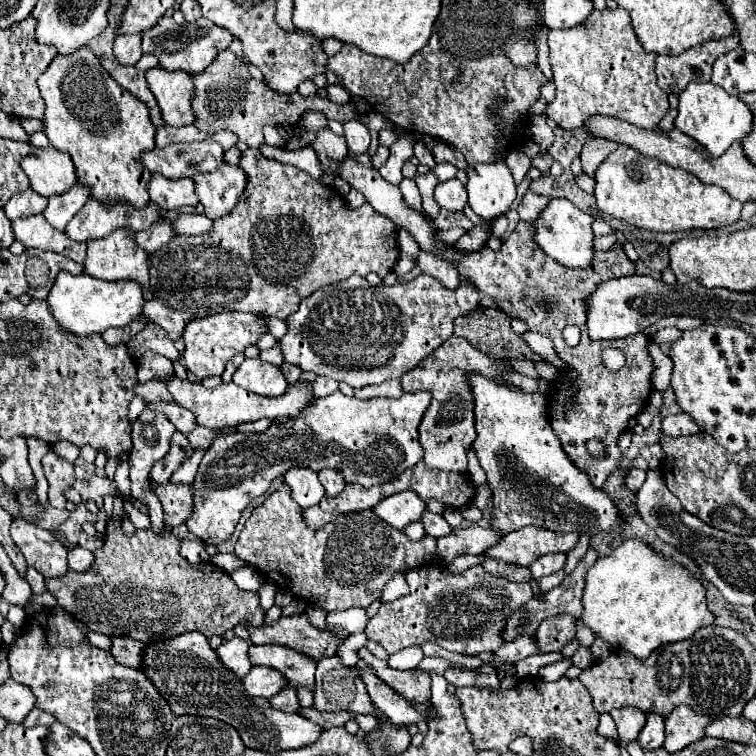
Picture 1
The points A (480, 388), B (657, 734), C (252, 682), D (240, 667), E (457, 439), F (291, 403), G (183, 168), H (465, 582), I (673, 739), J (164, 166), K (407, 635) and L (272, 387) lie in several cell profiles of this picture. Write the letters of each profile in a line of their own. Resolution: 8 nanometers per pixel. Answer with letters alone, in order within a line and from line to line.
A
B
C
D
E
F
G J
H K
I
L

